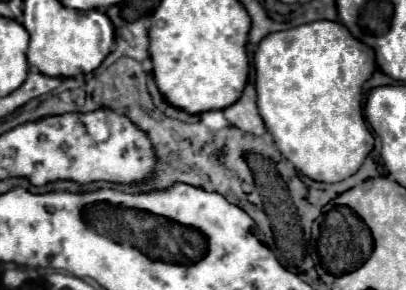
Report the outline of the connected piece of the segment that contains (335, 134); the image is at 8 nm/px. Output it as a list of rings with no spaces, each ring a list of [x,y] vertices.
[[[317,20],[269,34],[259,42],[255,62],[256,104],[279,152],[305,176],[317,182],[341,182],[353,176],[373,150],[373,134],[363,116],[362,86],[375,70],[375,52],[351,38],[349,30],[331,20]]]

